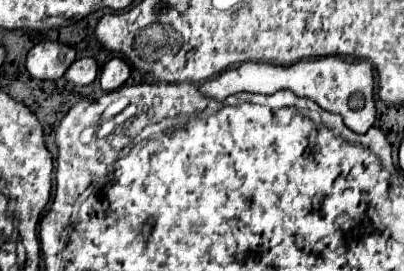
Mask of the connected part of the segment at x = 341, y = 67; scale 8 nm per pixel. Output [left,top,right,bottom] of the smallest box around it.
[200,58,376,134]

